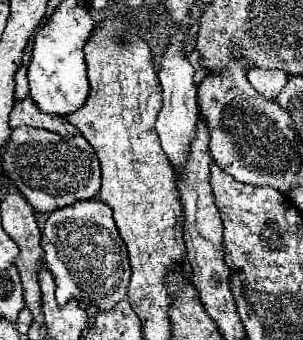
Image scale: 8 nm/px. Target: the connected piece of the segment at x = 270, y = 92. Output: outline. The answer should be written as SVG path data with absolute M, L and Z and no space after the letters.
M249 68L247 78L251 86L267 100L277 98L277 94L287 84L287 74L283 70L261 70L261 68Z

